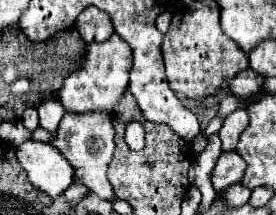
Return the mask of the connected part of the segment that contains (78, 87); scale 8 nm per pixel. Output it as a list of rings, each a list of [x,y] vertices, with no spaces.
[[[116,33],[104,43],[90,43],[86,45],[80,69],[76,69],[64,79],[64,85],[58,91],[60,103],[66,107],[66,111],[98,111],[98,109],[112,111],[114,103],[118,103],[118,99],[122,99],[122,93],[126,91],[130,69],[132,69],[130,45]]]

